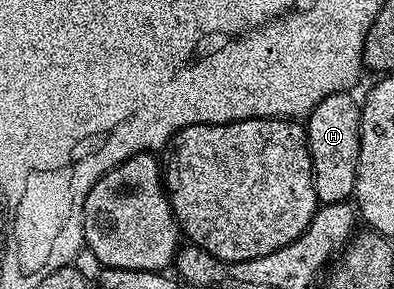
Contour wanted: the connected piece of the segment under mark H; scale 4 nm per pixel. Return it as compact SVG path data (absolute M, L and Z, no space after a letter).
M351 92L325 96L325 100L321 100L321 104L317 104L305 118L313 188L316 199L324 206L348 201L355 193L361 121L361 106L357 98L355 102L355 96Z

